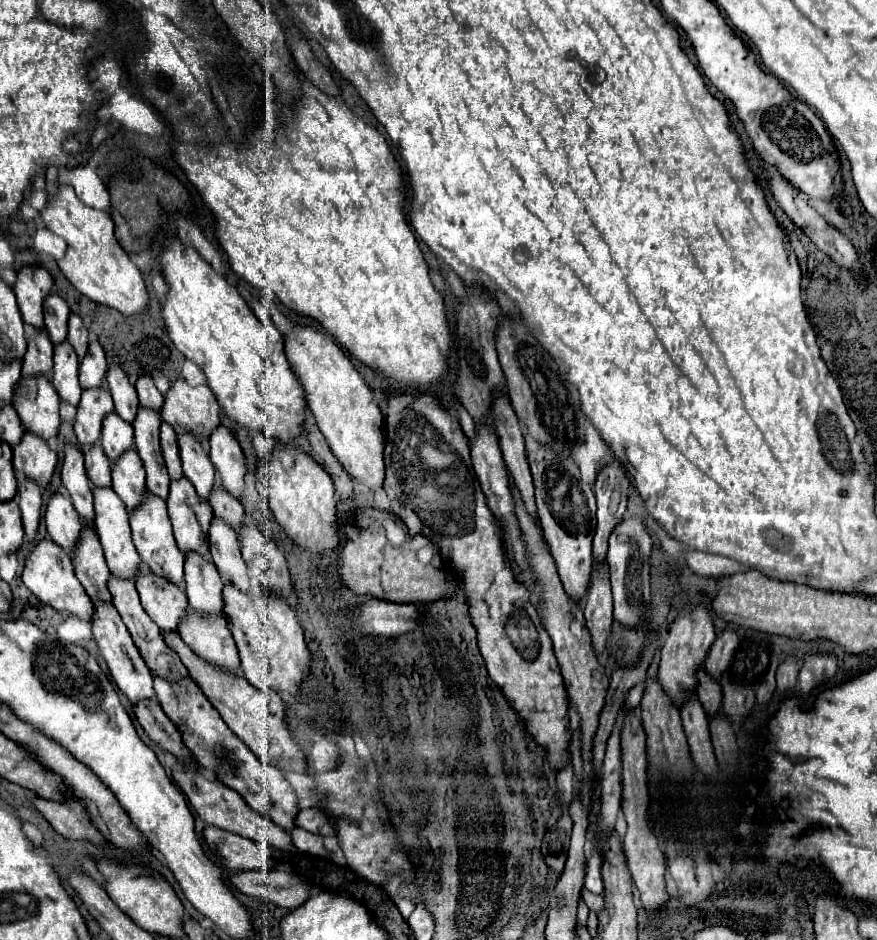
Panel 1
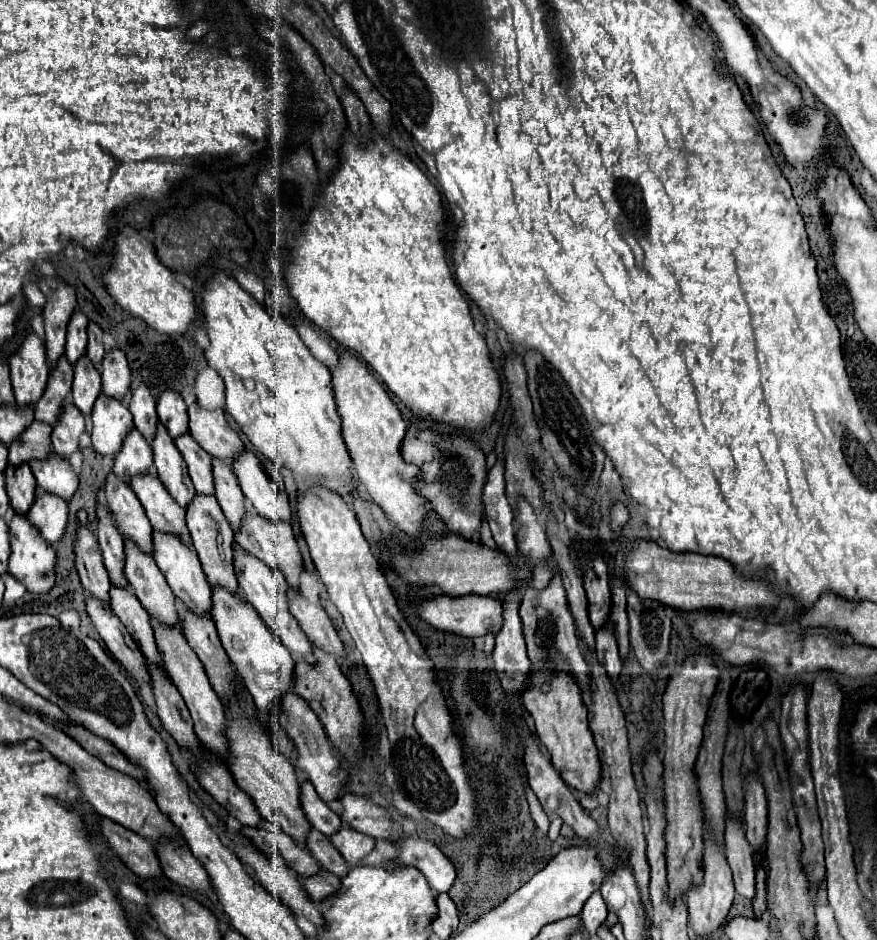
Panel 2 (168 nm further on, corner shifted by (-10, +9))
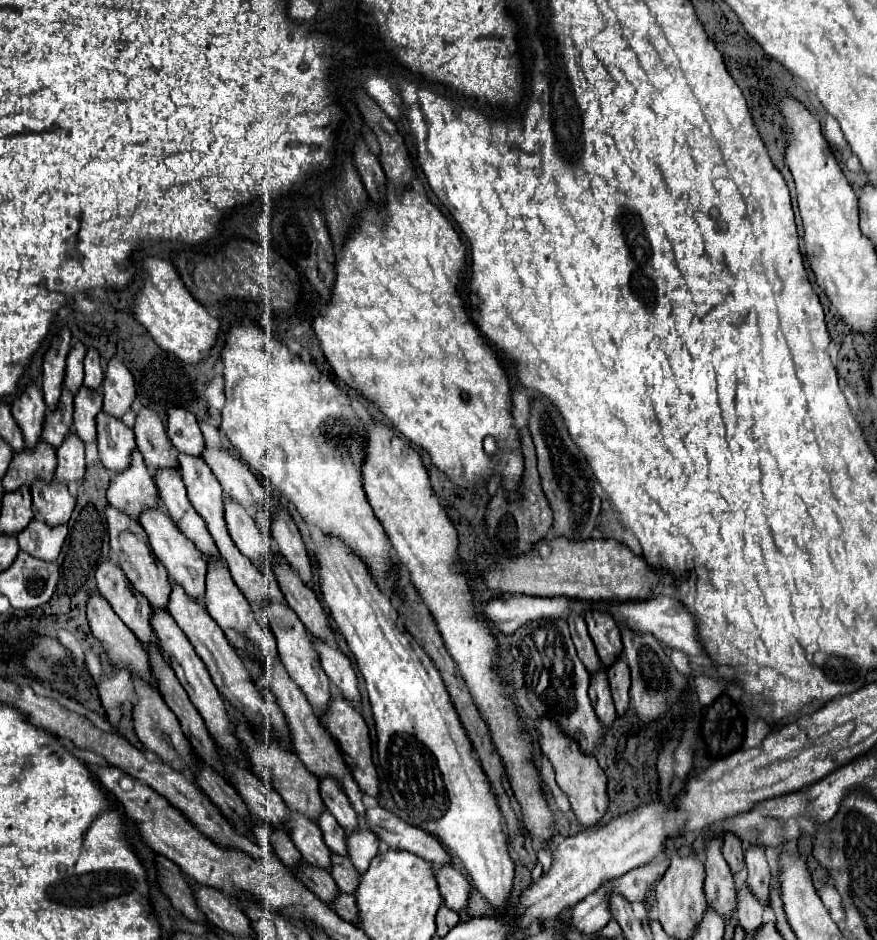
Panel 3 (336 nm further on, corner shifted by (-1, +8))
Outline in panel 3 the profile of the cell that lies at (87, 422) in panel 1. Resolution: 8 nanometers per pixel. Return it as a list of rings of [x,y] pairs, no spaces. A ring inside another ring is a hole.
[[[101,412],[97,418],[97,446],[103,466],[113,474],[119,474],[131,466],[131,454],[135,452],[137,442],[131,428]]]

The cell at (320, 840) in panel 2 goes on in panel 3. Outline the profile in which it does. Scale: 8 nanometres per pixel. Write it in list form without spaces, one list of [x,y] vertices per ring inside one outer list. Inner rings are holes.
[[[333,854],[333,868],[331,868],[331,876],[335,878],[337,886],[341,892],[345,894],[355,894],[357,884],[361,882],[361,874],[355,870],[355,866],[349,862],[349,858]]]

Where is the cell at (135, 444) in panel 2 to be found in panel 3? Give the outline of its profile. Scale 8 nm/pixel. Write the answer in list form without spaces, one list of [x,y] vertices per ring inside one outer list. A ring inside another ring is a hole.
[[[139,452],[133,454],[133,466],[129,466],[125,474],[113,476],[113,482],[107,490],[107,498],[111,506],[117,506],[117,510],[121,510],[135,522],[139,522],[143,510],[161,506],[155,480]]]

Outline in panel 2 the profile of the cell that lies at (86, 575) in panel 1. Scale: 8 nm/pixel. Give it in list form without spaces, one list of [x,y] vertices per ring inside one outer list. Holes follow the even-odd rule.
[[[112,585],[108,593],[110,593],[110,609],[120,617],[120,621],[130,631],[136,645],[142,649],[142,653],[150,661],[156,661],[162,667],[160,657],[156,653],[156,643],[154,643],[154,633],[152,633],[150,621],[148,621],[148,613],[140,605],[134,591],[128,587],[120,589],[118,585]]]

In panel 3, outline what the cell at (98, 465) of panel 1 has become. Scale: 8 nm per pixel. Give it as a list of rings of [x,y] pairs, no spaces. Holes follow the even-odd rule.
[[[111,508],[105,510],[107,514],[107,526],[109,526],[109,536],[111,536],[111,556],[115,558],[115,562],[121,566],[121,570],[125,572],[127,580],[131,582],[131,586],[141,592],[149,604],[157,610],[163,610],[167,612],[167,604],[169,604],[169,594],[171,594],[171,582],[169,582],[169,574],[165,570],[165,566],[161,566],[161,562],[157,562],[151,546],[149,546],[149,540],[147,540],[147,534],[145,530],[141,528],[141,524],[129,520],[127,514],[121,514],[117,512],[117,508]]]

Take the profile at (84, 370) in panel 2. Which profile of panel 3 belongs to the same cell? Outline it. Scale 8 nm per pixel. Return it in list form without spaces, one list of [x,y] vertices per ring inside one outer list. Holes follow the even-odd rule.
[[[81,388],[75,396],[75,434],[85,442],[97,442],[97,414],[103,410],[103,398],[101,392],[97,390],[89,390],[89,388]]]

